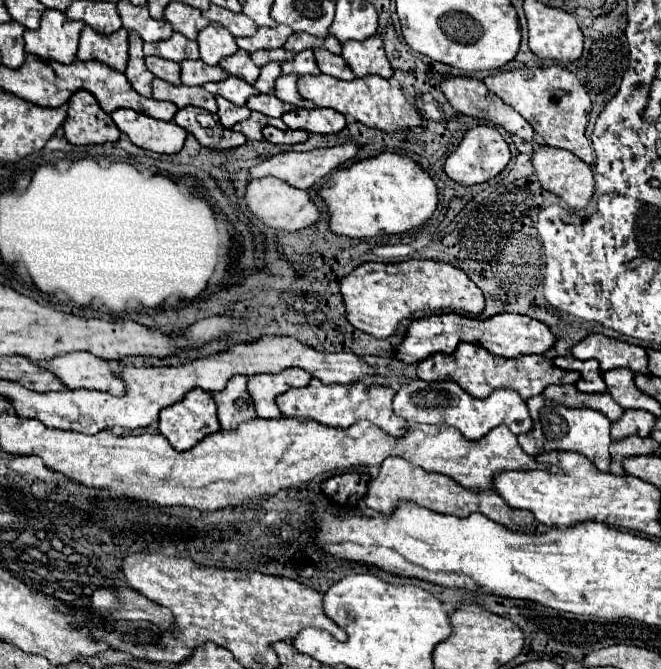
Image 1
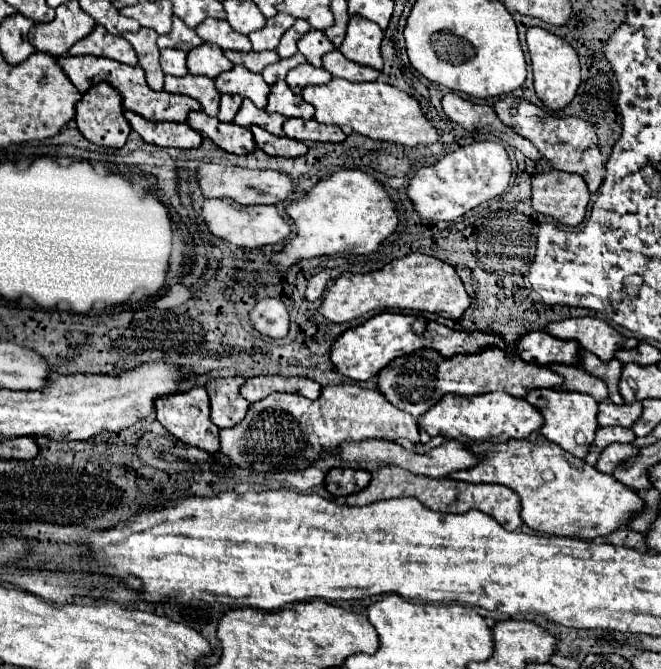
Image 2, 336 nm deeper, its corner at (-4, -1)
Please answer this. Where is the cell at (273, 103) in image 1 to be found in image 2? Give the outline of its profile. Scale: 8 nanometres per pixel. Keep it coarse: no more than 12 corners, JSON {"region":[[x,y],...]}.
{"region":[[286,81],[272,85],[266,111],[314,117],[314,107]]}

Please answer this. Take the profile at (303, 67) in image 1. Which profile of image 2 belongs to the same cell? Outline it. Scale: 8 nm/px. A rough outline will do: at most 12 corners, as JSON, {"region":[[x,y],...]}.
{"region":[[312,29],[300,41],[300,53],[314,67],[336,47],[328,37]]}

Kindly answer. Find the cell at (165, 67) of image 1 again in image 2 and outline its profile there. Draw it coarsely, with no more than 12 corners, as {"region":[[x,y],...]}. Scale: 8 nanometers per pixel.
{"region":[[164,49],[160,63],[166,75],[184,77],[186,51]]}

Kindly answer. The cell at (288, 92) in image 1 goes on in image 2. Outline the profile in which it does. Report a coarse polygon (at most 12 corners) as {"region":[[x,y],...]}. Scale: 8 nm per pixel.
{"region":[[310,63],[294,67],[286,75],[292,91],[306,85],[324,85],[332,79],[326,69]]}

